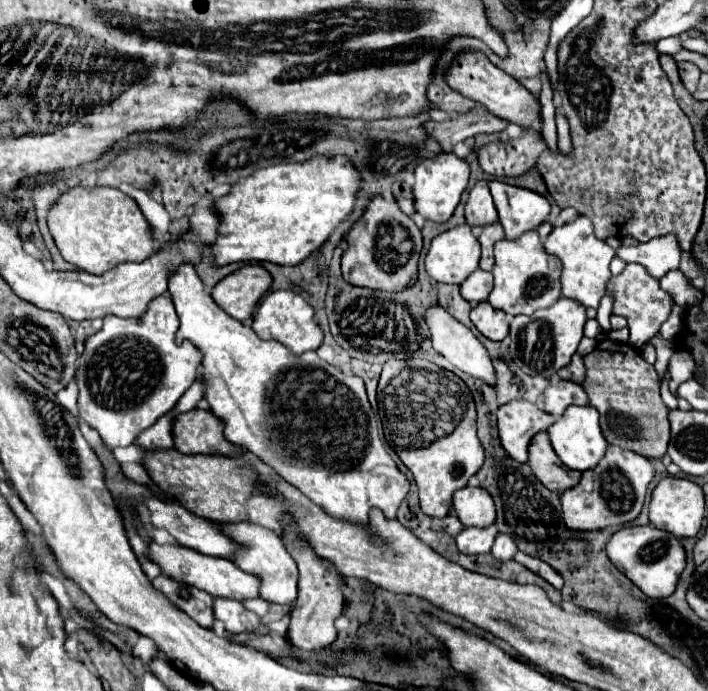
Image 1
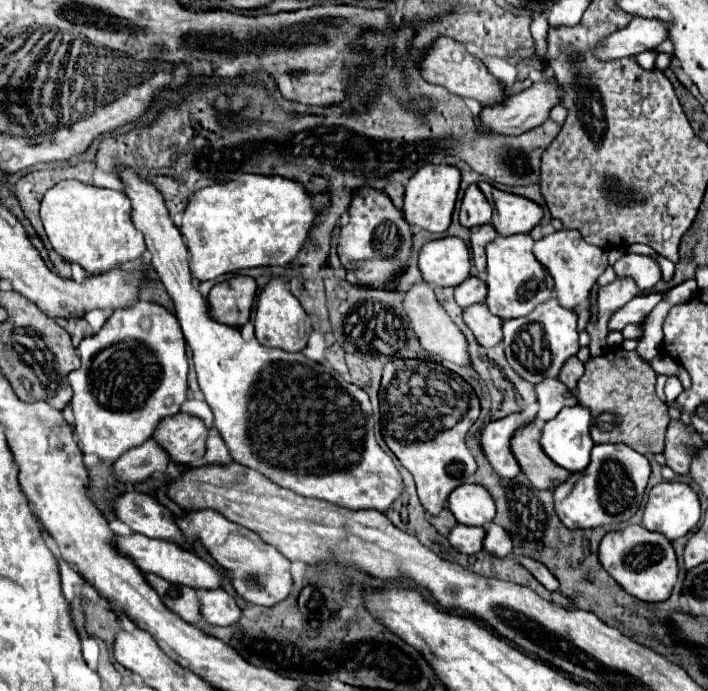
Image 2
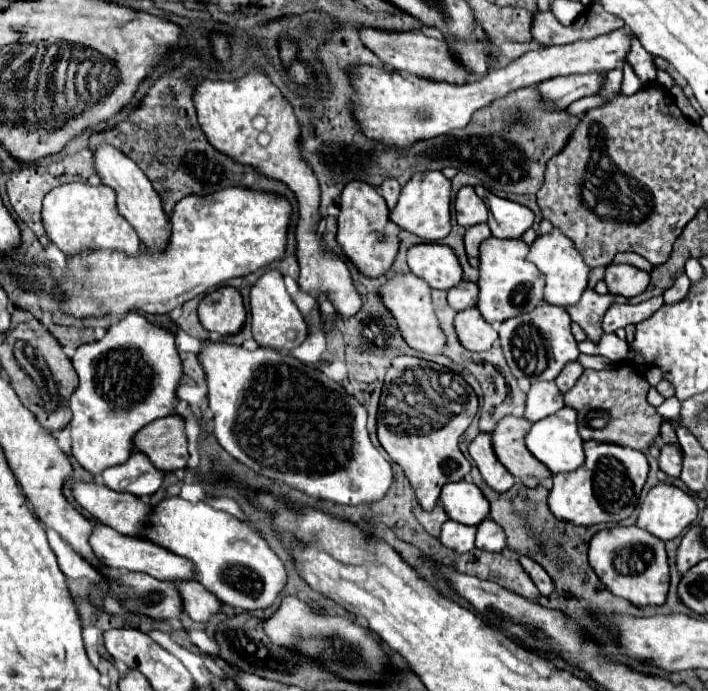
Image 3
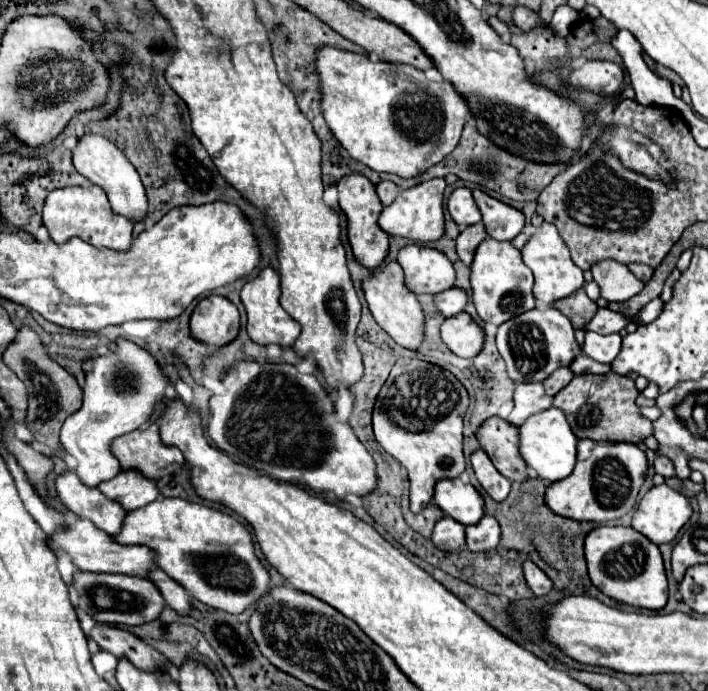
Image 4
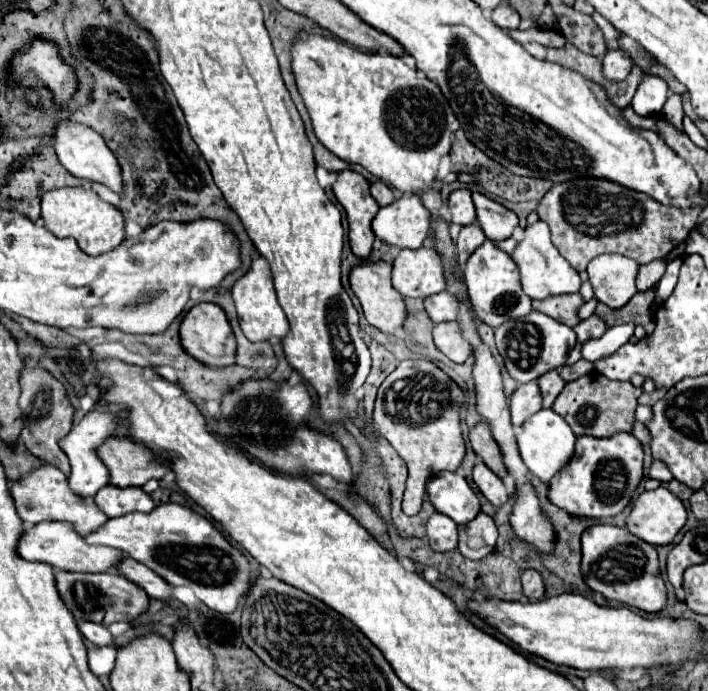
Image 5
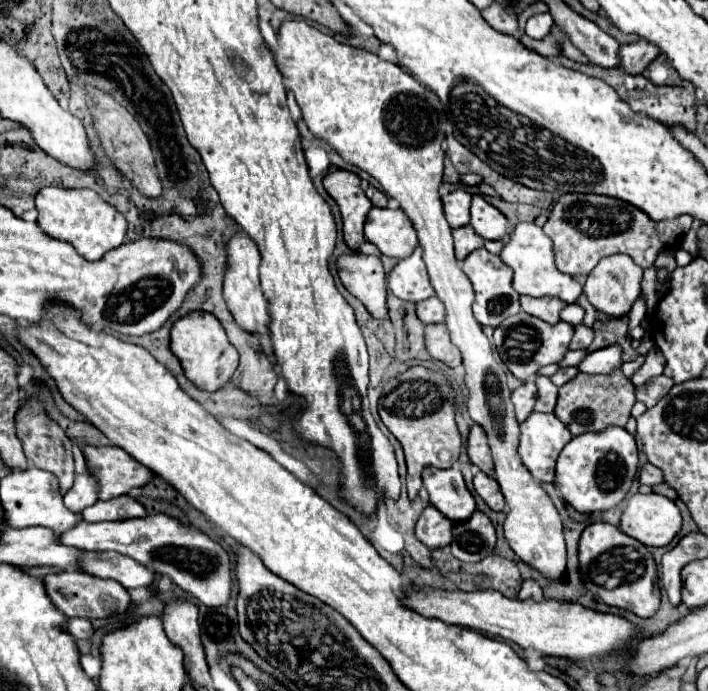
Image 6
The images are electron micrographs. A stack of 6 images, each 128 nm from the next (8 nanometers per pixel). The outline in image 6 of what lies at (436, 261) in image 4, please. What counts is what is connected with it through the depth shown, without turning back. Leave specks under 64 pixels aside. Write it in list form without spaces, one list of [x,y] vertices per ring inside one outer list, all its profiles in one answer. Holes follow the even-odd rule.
[[[420,246],[412,256],[398,260],[398,264],[392,268],[388,274],[388,290],[408,302],[420,302],[434,296]]]

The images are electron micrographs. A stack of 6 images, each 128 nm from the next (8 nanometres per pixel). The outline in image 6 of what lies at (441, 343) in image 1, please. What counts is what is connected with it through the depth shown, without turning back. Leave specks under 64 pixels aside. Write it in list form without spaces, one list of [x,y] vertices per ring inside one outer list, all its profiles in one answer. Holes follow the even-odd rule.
[[[354,252],[338,258],[338,276],[344,288],[354,294],[376,320],[390,320],[386,274],[378,256]]]

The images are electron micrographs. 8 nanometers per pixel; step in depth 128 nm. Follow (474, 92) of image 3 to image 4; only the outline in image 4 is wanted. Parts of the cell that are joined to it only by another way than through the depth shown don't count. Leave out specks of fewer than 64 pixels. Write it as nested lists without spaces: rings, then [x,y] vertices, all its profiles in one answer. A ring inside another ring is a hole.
[[[324,46],[318,52],[318,74],[322,82],[322,112],[330,130],[354,160],[376,172],[392,172],[402,178],[418,176],[456,148],[462,128],[472,116],[466,98],[454,88],[454,84],[448,80],[432,82],[422,70],[406,64],[372,62],[368,56]]]

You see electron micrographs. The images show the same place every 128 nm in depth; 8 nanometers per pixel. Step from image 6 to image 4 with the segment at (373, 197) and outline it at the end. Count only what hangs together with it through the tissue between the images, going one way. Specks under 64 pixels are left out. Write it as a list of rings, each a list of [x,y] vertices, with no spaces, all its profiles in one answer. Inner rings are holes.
[[[384,180],[376,186],[376,192],[378,192],[378,198],[382,200],[384,206],[390,206],[394,202],[394,198],[398,196],[398,186],[390,180]]]

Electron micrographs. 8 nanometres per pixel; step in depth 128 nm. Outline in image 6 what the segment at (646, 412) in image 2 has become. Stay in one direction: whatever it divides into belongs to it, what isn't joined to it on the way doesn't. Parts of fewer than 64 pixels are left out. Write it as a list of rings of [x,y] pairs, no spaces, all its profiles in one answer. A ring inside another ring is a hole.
[[[622,372],[604,374],[578,374],[574,380],[566,382],[558,392],[558,404],[554,414],[566,424],[572,436],[584,432],[604,432],[610,426],[626,426],[630,410],[636,404],[636,386],[624,380]]]

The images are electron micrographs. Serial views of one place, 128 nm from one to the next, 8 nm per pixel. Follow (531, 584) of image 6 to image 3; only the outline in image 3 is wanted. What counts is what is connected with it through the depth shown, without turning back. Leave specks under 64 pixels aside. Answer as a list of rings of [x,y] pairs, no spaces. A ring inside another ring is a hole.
[[[520,556],[520,564],[522,568],[528,572],[528,576],[532,578],[532,582],[536,584],[536,588],[544,594],[544,596],[550,596],[554,592],[554,584],[552,584],[552,578],[546,574],[546,570],[536,564],[532,558],[528,556]]]

